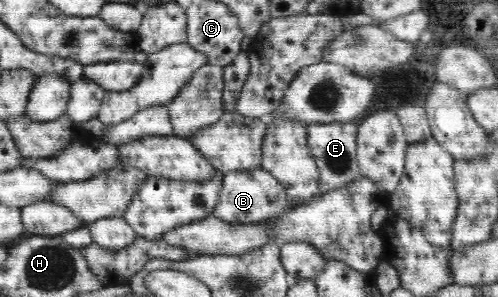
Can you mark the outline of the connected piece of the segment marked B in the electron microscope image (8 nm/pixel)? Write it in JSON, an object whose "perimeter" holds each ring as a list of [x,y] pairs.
{"perimeter":[[[262,168],[249,172],[226,173],[223,178],[223,187],[218,196],[218,203],[212,215],[228,223],[256,223],[263,219],[277,217],[287,210],[286,191],[281,184]]]}

